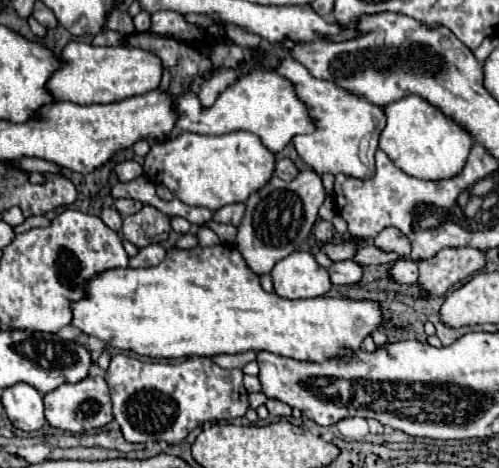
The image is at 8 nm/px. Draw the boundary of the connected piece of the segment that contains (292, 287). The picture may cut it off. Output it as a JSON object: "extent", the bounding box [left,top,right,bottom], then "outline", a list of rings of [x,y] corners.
{"extent":[269,252,331,298],"outline":[[[293,252],[279,260],[269,272],[273,290],[281,298],[317,298],[331,288],[327,270],[321,268],[311,252]]]}

